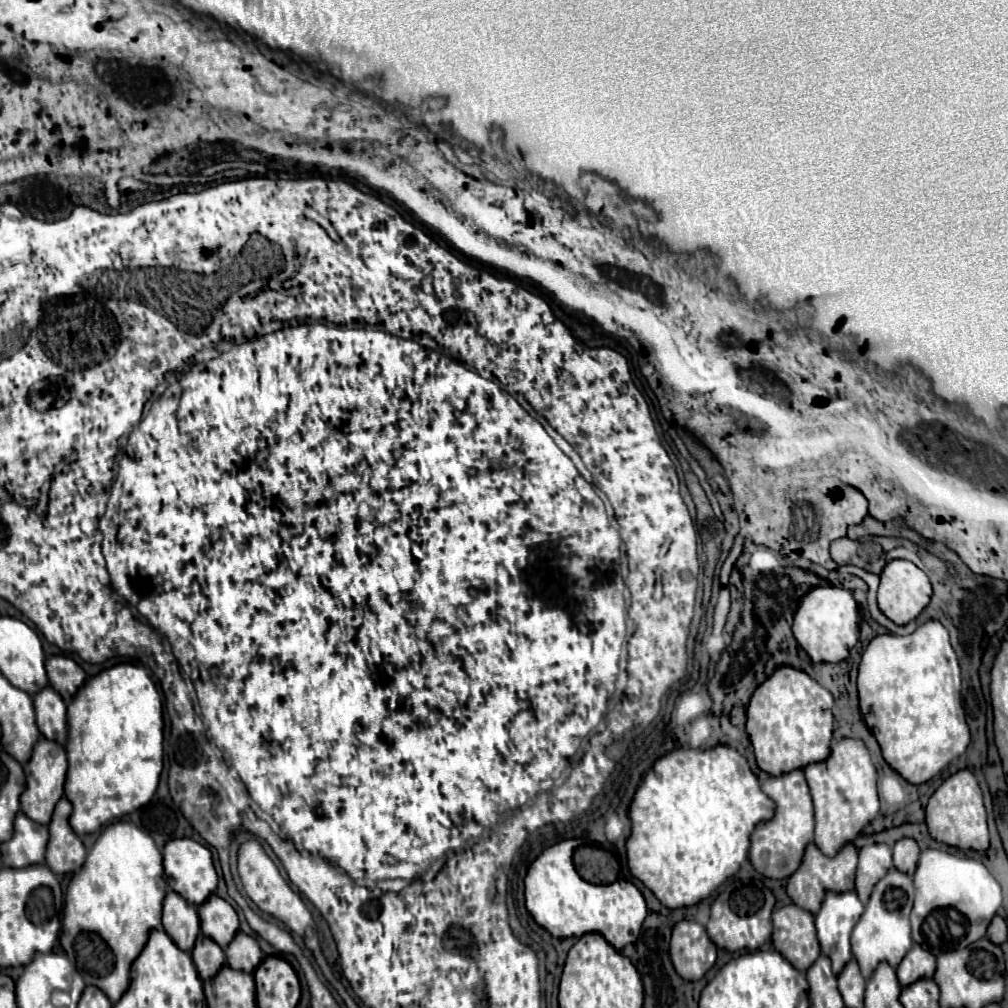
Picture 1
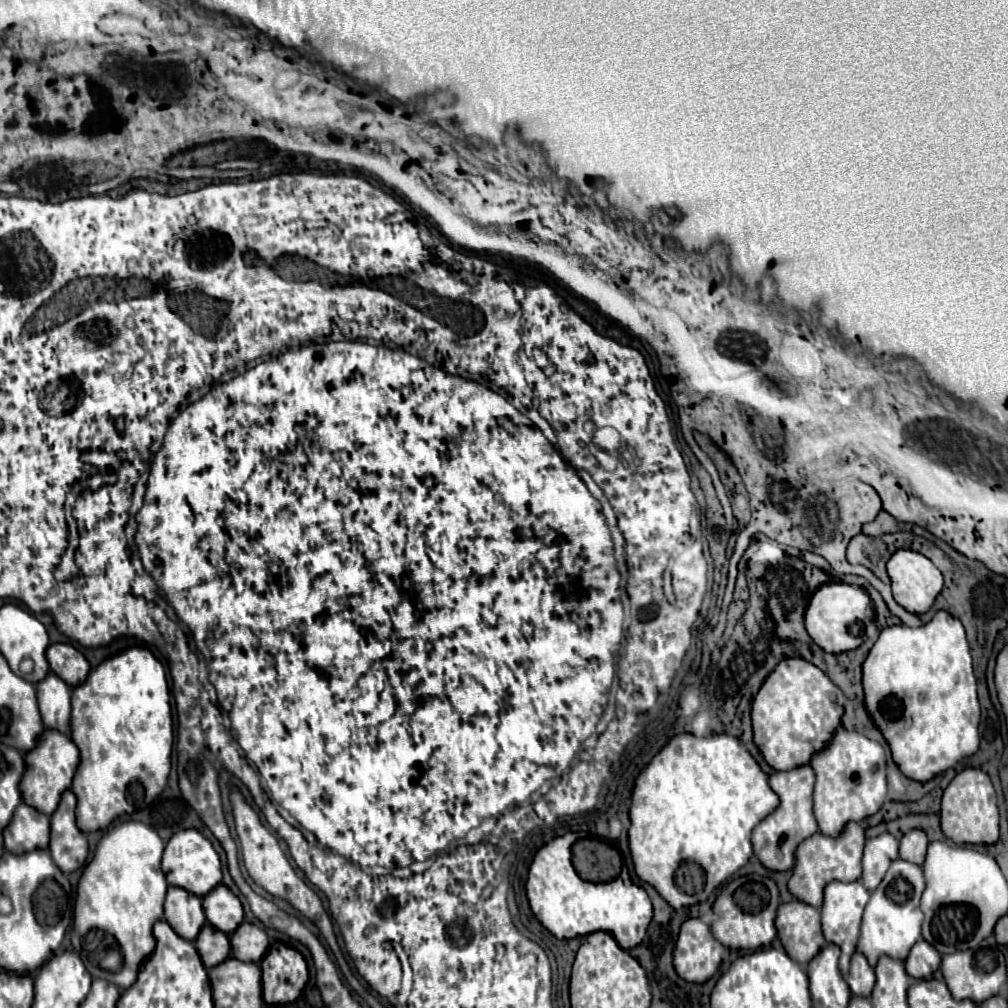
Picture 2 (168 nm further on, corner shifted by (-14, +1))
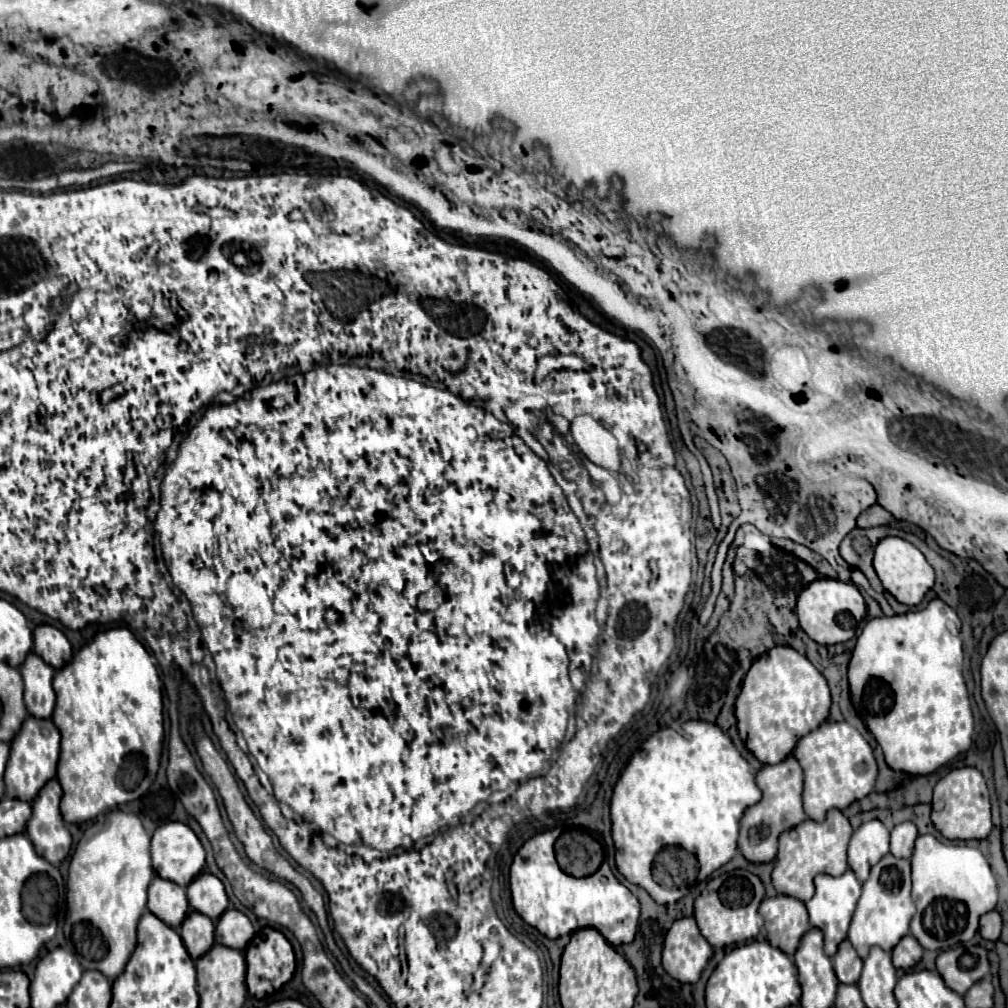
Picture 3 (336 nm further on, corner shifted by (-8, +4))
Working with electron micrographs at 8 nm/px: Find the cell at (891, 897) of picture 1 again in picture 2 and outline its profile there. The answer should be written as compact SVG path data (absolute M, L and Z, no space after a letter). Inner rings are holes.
M901 858L891 862L883 882L871 892L871 900L865 906L861 934L857 942L857 950L865 954L871 966L877 964L881 954L887 954L895 960L905 960L911 946L921 938L923 912L919 908L919 898L923 890L925 890L925 880L921 866L903 862Z

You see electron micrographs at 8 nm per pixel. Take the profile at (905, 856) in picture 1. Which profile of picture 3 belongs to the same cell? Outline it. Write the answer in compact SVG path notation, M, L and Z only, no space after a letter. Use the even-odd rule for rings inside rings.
M899 823L891 831L891 853L895 857L911 859L913 849L915 849L915 839L919 837L917 827L913 823Z

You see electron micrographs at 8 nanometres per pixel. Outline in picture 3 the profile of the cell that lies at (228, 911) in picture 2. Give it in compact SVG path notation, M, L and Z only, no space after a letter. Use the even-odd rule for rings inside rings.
M201 873L187 887L187 899L191 909L207 915L211 921L217 921L229 907L223 883L211 873Z

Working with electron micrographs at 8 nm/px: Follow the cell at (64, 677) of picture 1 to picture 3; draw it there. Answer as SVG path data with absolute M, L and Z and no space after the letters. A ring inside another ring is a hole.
M39 625L33 631L33 651L53 669L61 669L73 659L71 643L51 625Z

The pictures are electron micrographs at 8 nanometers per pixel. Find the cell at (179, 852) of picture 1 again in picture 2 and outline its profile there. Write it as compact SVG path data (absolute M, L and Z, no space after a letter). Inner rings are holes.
M191 828L179 830L169 838L163 854L163 872L169 884L179 886L199 898L203 898L207 892L211 892L215 886L221 884L221 862L213 844L203 834Z

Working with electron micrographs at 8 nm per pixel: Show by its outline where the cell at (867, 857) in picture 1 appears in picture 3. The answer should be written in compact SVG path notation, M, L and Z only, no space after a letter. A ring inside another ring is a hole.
M873 819L855 829L849 843L849 867L861 883L867 881L869 871L883 855L889 853L889 831L887 827Z

